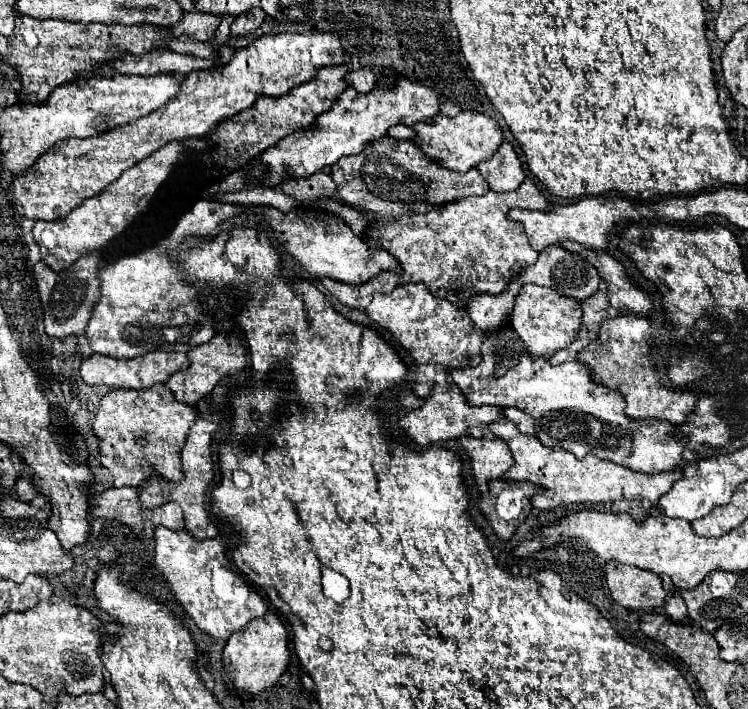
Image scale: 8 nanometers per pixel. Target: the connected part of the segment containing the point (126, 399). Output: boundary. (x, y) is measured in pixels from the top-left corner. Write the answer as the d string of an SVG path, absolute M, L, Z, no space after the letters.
M153 386L145 390L113 388L99 402L93 432L99 440L101 464L113 474L113 484L139 486L153 472L177 482L181 480L179 452L185 444L185 436L197 416L197 412L175 400L173 392L165 386Z

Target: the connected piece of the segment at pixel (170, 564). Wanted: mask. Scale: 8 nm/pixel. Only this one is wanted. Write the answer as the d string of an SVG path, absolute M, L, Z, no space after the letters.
M165 526L155 528L155 566L151 570L165 576L175 600L183 606L183 610L195 620L195 624L203 632L207 632L209 636L213 636L217 640L229 640L229 636L233 632L243 630L251 620L261 618L267 612L267 602L261 598L261 594L255 590L255 586L249 584L243 576L239 576L239 572L235 572L233 568L223 566L223 564L227 564L223 560L223 548L225 548L225 542L221 538L193 540L185 530L175 532Z

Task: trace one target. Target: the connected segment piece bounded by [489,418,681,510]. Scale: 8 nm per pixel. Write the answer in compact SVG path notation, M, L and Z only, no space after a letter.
M501 420L491 424L491 434L503 438L515 458L515 464L505 472L503 478L509 480L527 480L545 488L543 494L531 498L531 504L539 510L559 508L565 504L597 504L597 502L615 502L615 500L647 500L653 508L657 508L659 498L673 488L673 482L681 478L681 468L673 472L657 472L657 474L641 474L623 466L617 466L609 460L601 460L597 456L585 456L577 460L573 454L561 448L545 448L535 436L521 434L509 420Z

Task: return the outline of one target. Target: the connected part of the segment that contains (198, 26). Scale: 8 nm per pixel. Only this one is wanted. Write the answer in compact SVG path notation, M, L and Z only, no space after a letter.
M187 12L185 14L185 20L181 20L181 24L171 26L173 28L173 36L187 34L187 36L193 36L193 38L197 38L201 42L207 42L207 40L213 38L213 32L217 30L219 20L221 18L217 18L217 16Z

